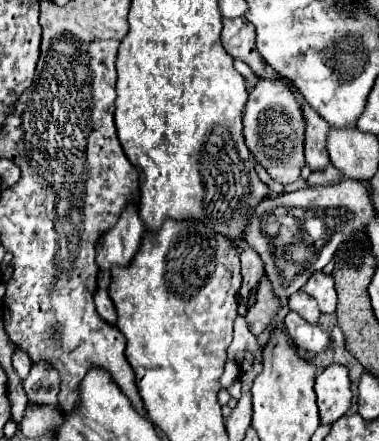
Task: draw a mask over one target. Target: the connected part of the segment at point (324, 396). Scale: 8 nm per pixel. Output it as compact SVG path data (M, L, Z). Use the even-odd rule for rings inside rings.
M330 364L322 374L316 376L316 396L322 424L334 422L344 416L352 402L348 368L342 364Z

